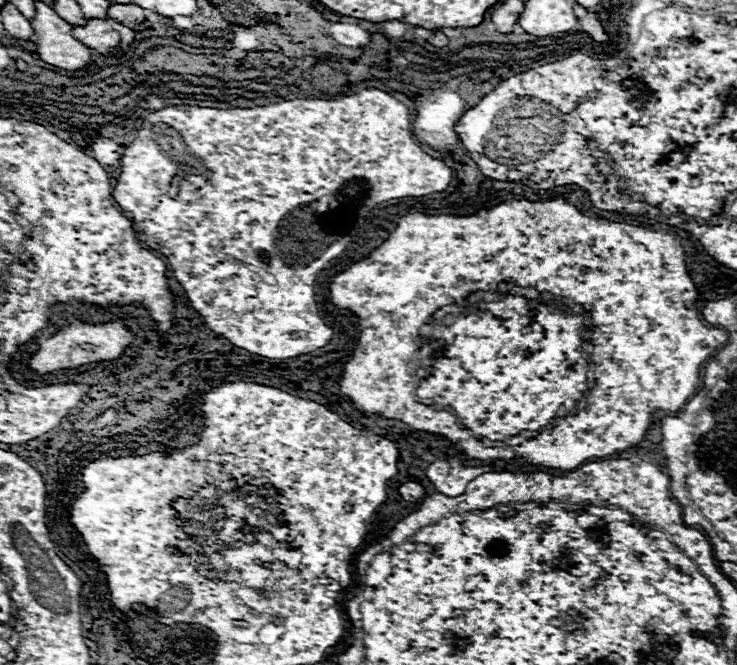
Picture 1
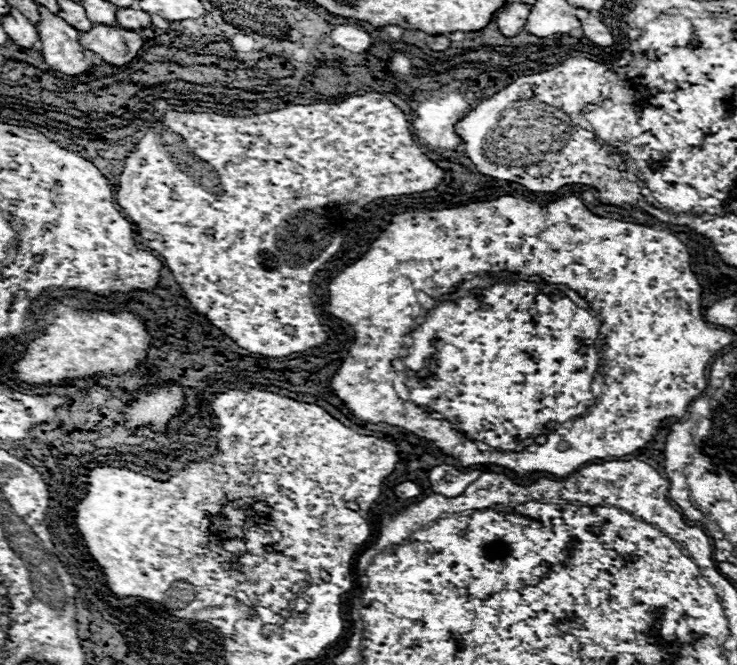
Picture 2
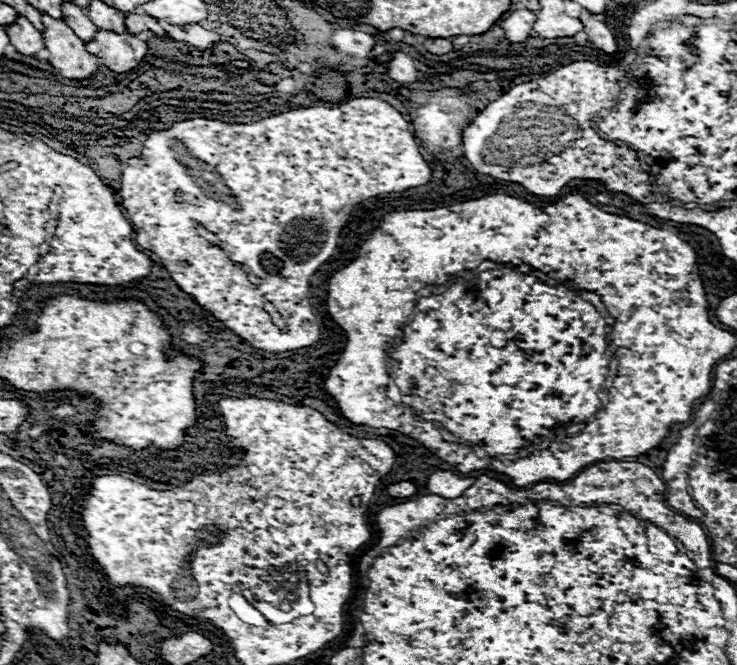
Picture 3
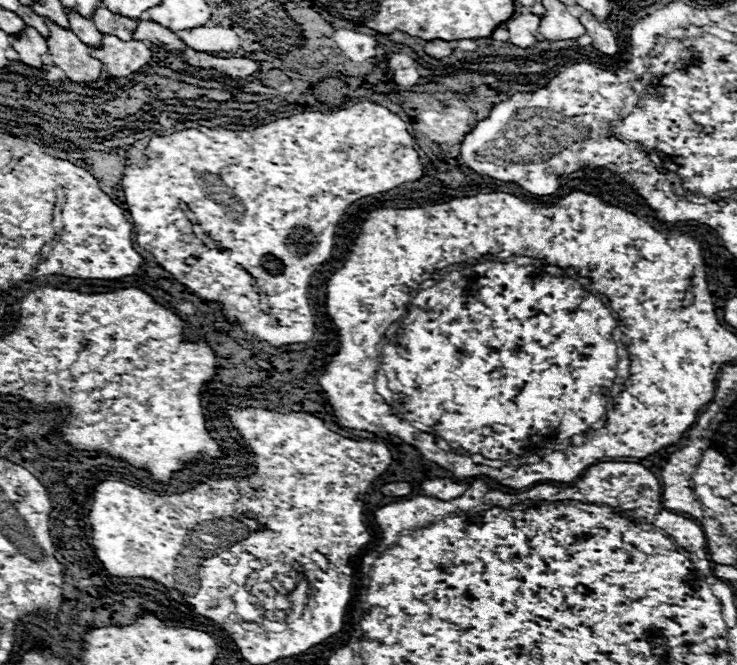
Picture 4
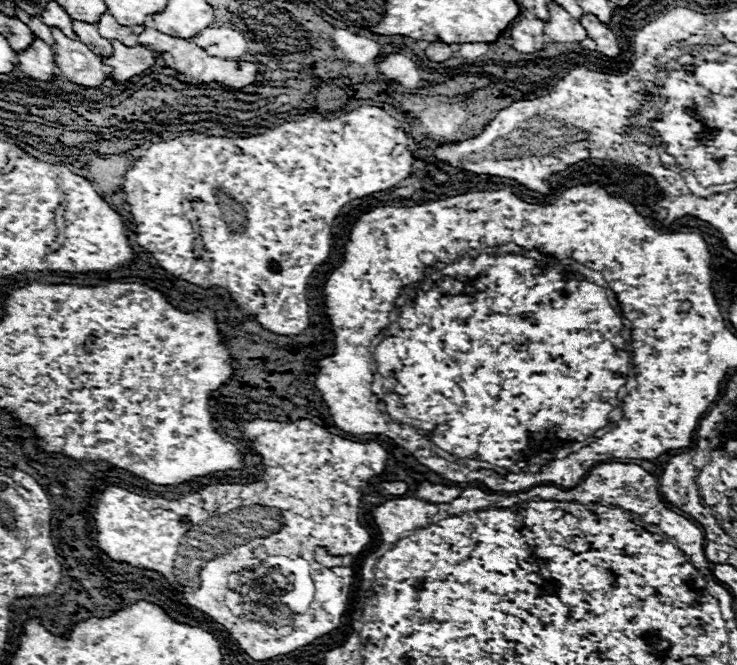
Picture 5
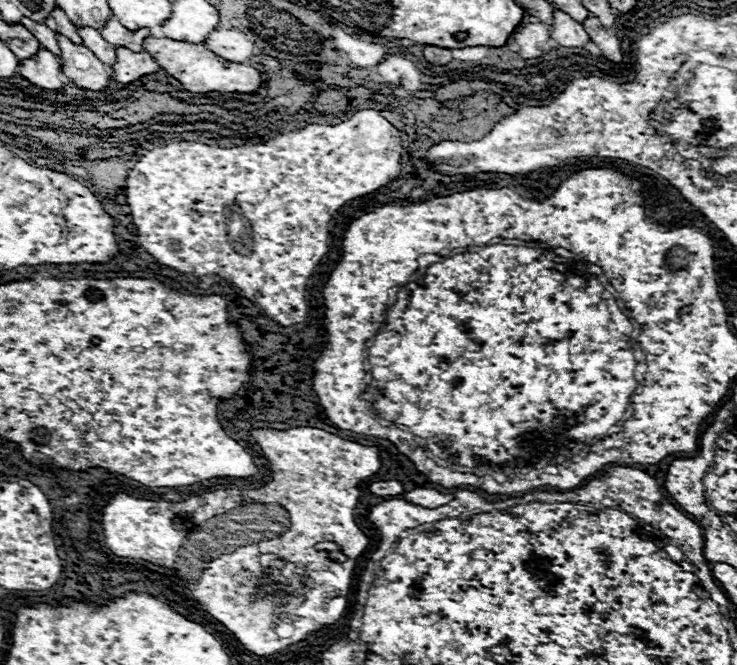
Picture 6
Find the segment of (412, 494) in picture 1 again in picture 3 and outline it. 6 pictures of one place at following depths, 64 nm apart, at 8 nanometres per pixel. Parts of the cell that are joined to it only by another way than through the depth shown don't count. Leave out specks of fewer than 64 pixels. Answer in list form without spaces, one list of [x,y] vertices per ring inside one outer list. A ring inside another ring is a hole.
[[[398,482],[398,484],[390,484],[386,488],[386,492],[390,496],[394,496],[394,498],[408,498],[408,496],[412,496],[416,492],[416,486],[412,482]]]

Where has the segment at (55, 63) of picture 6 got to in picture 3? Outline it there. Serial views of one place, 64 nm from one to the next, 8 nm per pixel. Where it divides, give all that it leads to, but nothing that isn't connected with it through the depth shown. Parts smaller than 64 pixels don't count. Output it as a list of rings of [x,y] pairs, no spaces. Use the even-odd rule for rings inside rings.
[[[18,18],[18,22],[10,28],[6,28],[10,34],[10,44],[24,56],[36,56],[40,50],[44,50],[44,38],[42,32],[38,32],[26,18]]]

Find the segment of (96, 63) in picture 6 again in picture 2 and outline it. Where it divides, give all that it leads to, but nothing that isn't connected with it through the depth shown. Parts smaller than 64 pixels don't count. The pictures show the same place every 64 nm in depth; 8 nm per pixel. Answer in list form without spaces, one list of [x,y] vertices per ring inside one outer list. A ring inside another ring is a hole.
[[[40,8],[40,52],[44,62],[66,76],[80,76],[94,66],[94,54],[80,46],[78,32],[60,16],[50,14],[50,10]]]

